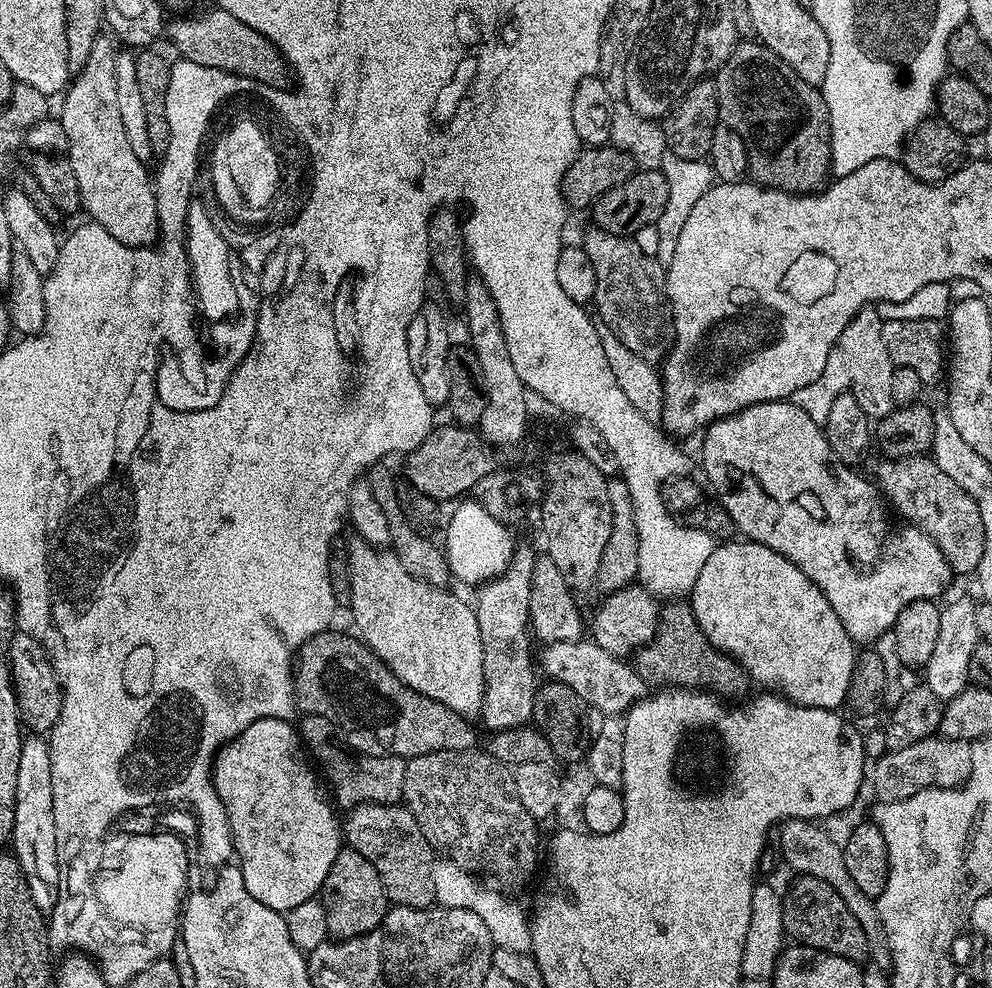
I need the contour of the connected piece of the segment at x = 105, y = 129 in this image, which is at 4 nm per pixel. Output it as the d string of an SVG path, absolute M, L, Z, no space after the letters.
M100 35L94 42L94 50L90 50L90 58L86 58L86 66L83 72L75 73L74 79L69 83L66 91L63 93L64 105L60 108L58 119L60 125L66 130L66 138L68 139L68 151L66 159L70 162L70 166L74 166L74 178L78 178L78 190L80 191L80 202L83 211L89 212L91 219L97 224L101 224L103 228L110 234L114 234L114 238L118 238L118 242L122 242L131 248L147 248L157 243L160 234L160 219L158 218L158 210L156 209L156 190L154 187L153 177L148 176L145 161L138 158L138 154L134 154L134 150L130 150L130 142L126 139L126 130L122 126L122 114L118 114L118 101L116 93L116 82L114 76L115 58L118 48L115 43L107 35Z

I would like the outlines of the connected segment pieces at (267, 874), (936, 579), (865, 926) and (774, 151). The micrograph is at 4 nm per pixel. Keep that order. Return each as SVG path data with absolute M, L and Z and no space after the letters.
M274 718L246 726L242 734L228 741L217 752L212 781L230 818L232 846L246 882L246 890L250 890L250 894L254 894L262 906L270 906L270 910L281 914L287 914L294 906L302 906L302 902L313 899L326 882L326 874L330 874L334 858L340 853L342 824L339 819L336 821L337 809L302 747L299 731L289 721Z
M771 400L755 404L744 408L741 412L735 412L733 416L716 420L708 425L703 436L704 449L701 450L700 456L704 459L704 476L712 483L713 490L720 495L717 496L718 502L728 511L730 518L736 523L737 529L741 533L744 532L743 535L747 539L753 540L755 544L766 546L770 550L782 554L790 562L794 562L794 566L798 566L798 570L802 570L802 574L806 574L806 578L810 578L810 582L814 582L814 586L818 586L818 590L822 590L826 602L830 602L830 606L834 606L834 614L838 614L838 622L842 622L842 626L846 626L846 634L850 634L850 638L857 645L871 645L883 632L891 632L896 625L898 614L902 614L902 610L906 606L910 606L910 602L940 598L944 587L954 579L952 567L948 565L942 550L938 550L935 542L917 528L903 526L904 528L896 529L892 525L891 518L888 517L889 509L886 507L886 501L878 491L877 485L871 479L868 479L869 481L863 480L856 473L855 467L842 463L834 454L828 439L824 437L823 427L816 424L814 418L810 418L810 414L806 414L806 410L802 410L796 404L788 400Z
M810 820L783 821L779 825L779 832L780 844L778 843L778 848L782 853L783 863L785 860L793 868L793 873L822 878L822 882L826 882L826 886L834 886L834 890L838 890L838 898L842 898L842 902L846 902L850 914L854 914L854 918L858 918L858 926L862 926L862 931L866 934L871 963L876 963L884 970L891 969L892 951L887 944L886 928L882 924L876 900L862 894L860 887L854 883L853 876L846 871L843 847L830 842L829 838L826 838L826 835L820 831L818 824Z
M752 38L737 43L736 48L730 54L730 58L726 58L724 65L715 72L714 79L716 82L716 93L718 94L718 114L720 115L720 123L724 124L730 130L734 130L746 142L748 176L751 177L755 183L761 184L764 188L777 188L783 192L794 192L797 194L819 192L829 183L830 175L828 176L828 171L833 171L834 168L832 163L830 114L826 110L823 91L821 91L817 85L802 82L802 78L798 78L798 74L794 74L794 70L790 70L790 66L786 66L786 62L782 62L782 58L778 58L778 54L774 54L765 44L761 44Z

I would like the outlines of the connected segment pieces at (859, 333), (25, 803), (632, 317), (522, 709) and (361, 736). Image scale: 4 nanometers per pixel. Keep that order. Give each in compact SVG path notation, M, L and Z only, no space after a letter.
M875 307L863 308L850 322L846 322L846 330L842 330L839 347L846 358L846 370L850 370L850 390L854 398L858 398L858 406L873 421L880 421L892 413L897 407L891 390L893 363L890 350L886 350L886 342L882 339L884 321Z
M40 734L25 735L22 742L22 759L18 762L18 790L10 848L20 862L30 895L43 914L51 914L54 910L62 879L62 866L58 862L56 820L58 813L54 810L54 782L48 741Z
M595 226L589 229L582 240L582 246L586 250L586 258L590 258L594 265L594 305L600 311L598 319L614 332L623 346L648 364L659 365L668 355L669 345L666 341L670 336L666 269L656 261L655 256L645 254L633 237L610 234Z
M521 543L504 573L479 585L477 592L480 593L474 599L478 634L482 638L484 667L484 701L480 707L479 719L484 720L492 734L506 732L510 728L523 728L533 719L538 672L534 667L534 652L532 656L530 641L524 630L524 617L528 585L532 582L537 559L538 552L530 545Z
M322 631L300 647L294 661L296 703L309 716L327 716L333 722L348 720L346 743L353 752L411 758L427 752L463 752L477 747L476 732L465 717L403 684L377 656L370 655L370 649L363 640L355 635L332 631Z

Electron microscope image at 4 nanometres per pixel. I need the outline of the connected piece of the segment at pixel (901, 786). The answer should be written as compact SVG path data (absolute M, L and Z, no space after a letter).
M935 734L902 750L885 751L883 755L876 760L874 791L876 800L881 804L893 804L930 787L958 788L970 778L972 744L967 740Z

